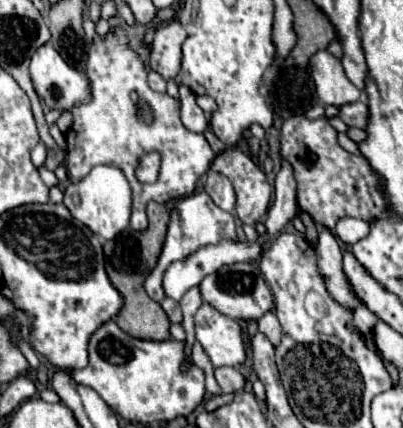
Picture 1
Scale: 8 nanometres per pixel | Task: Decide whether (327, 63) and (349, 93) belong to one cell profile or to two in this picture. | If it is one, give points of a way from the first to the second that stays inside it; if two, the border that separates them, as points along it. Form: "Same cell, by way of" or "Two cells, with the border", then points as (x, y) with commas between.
Same cell, by way of (333, 77)

